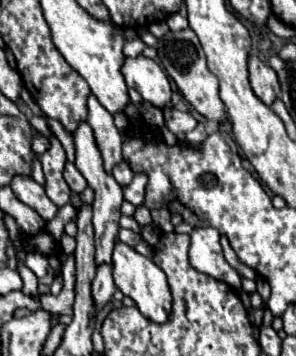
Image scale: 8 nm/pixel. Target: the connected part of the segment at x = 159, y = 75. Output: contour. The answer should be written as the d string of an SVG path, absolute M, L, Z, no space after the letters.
M144 55L124 57L124 65L120 71L124 75L126 85L136 89L142 95L142 99L146 99L158 109L162 107L172 109L170 105L172 91L170 91L168 77L154 59L148 59Z

